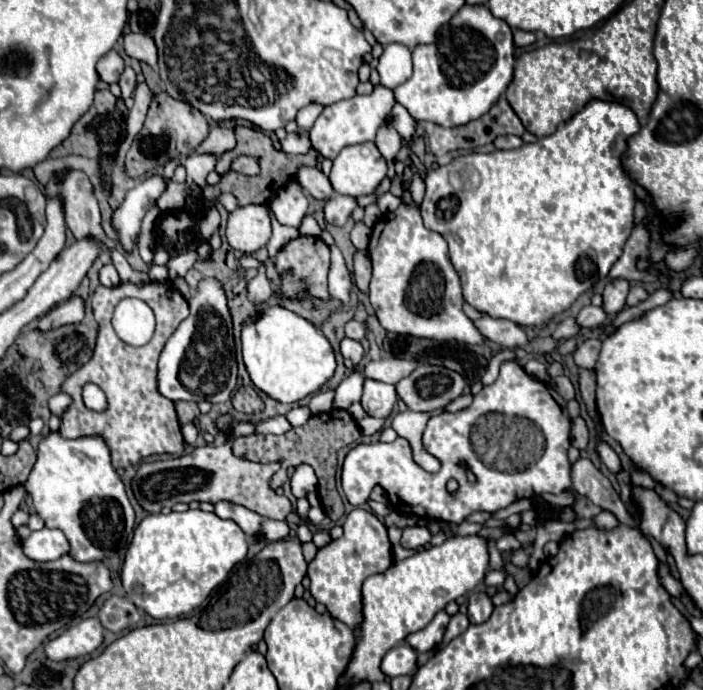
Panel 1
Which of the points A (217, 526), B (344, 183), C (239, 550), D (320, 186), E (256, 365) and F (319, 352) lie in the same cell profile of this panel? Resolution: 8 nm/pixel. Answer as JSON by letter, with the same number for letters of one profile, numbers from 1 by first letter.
{"A":1,"B":2,"C":1,"D":3,"E":4,"F":4}

